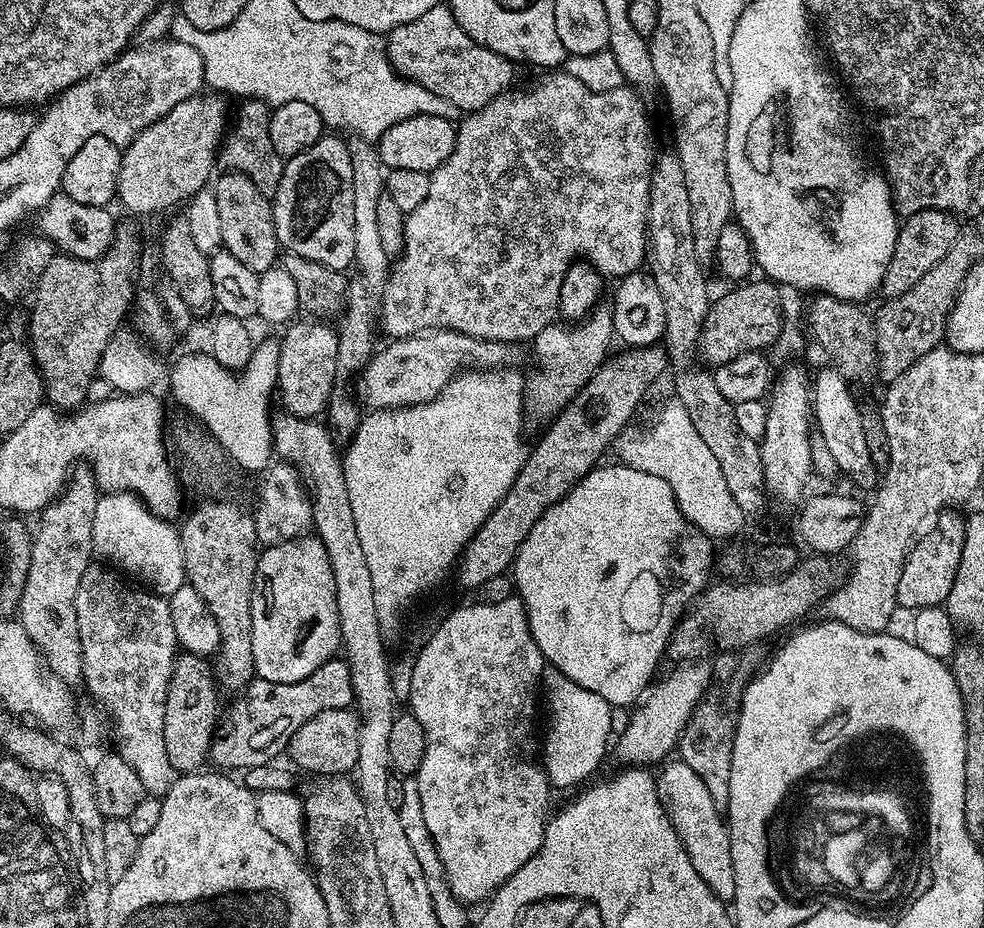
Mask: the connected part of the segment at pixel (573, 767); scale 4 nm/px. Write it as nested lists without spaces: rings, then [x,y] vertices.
[[[548,670],[543,673],[542,676],[542,704],[548,707],[548,725],[544,728],[544,744],[542,740],[542,750],[544,746],[544,756],[542,752],[542,767],[544,769],[544,777],[548,780],[549,785],[553,789],[556,788],[570,788],[578,780],[584,779],[598,764],[598,760],[602,759],[604,756],[604,747],[609,747],[610,737],[613,735],[612,732],[612,712],[614,713],[613,705],[606,702],[606,698],[602,698],[598,694],[594,694],[594,690],[588,690],[586,686],[580,685],[578,682],[574,682],[570,677],[564,675],[563,672],[559,670]]]

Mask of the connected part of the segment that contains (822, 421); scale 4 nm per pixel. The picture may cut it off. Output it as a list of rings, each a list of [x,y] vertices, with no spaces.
[[[827,366],[814,376],[811,385],[811,415],[814,417],[815,431],[826,442],[836,468],[844,471],[852,480],[860,484],[875,485],[878,480],[878,468],[872,465],[872,448],[868,445],[868,432],[864,429],[864,420],[860,417],[857,397],[853,396],[842,374],[835,366]]]

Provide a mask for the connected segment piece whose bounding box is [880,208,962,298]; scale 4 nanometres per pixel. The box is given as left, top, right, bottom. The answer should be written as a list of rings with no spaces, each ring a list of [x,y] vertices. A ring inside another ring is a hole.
[[[924,208],[913,212],[900,225],[900,233],[894,242],[894,258],[890,258],[890,266],[886,266],[886,274],[880,283],[880,292],[891,298],[906,294],[915,284],[926,275],[938,262],[946,258],[946,254],[962,235],[962,224],[950,212],[937,208]]]

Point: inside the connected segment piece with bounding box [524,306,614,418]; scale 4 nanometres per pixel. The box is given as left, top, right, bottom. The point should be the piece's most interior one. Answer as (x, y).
(568, 357)

